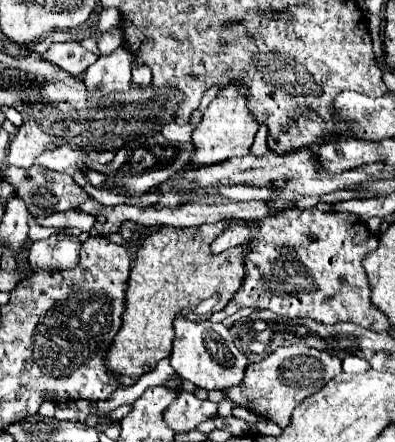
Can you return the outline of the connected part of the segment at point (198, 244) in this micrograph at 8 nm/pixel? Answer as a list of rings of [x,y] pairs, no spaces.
[[[223,220],[197,228],[161,226],[145,238],[129,276],[121,330],[107,350],[107,370],[119,374],[121,388],[133,386],[147,368],[155,368],[159,360],[171,356],[171,342],[175,338],[173,320],[177,316],[189,316],[207,300],[217,298],[215,304],[207,306],[205,314],[199,314],[199,322],[209,320],[213,312],[227,306],[243,284],[243,248],[237,246],[223,254],[213,254],[209,250],[215,236],[219,236],[227,224],[235,222],[243,224],[243,220]]]

